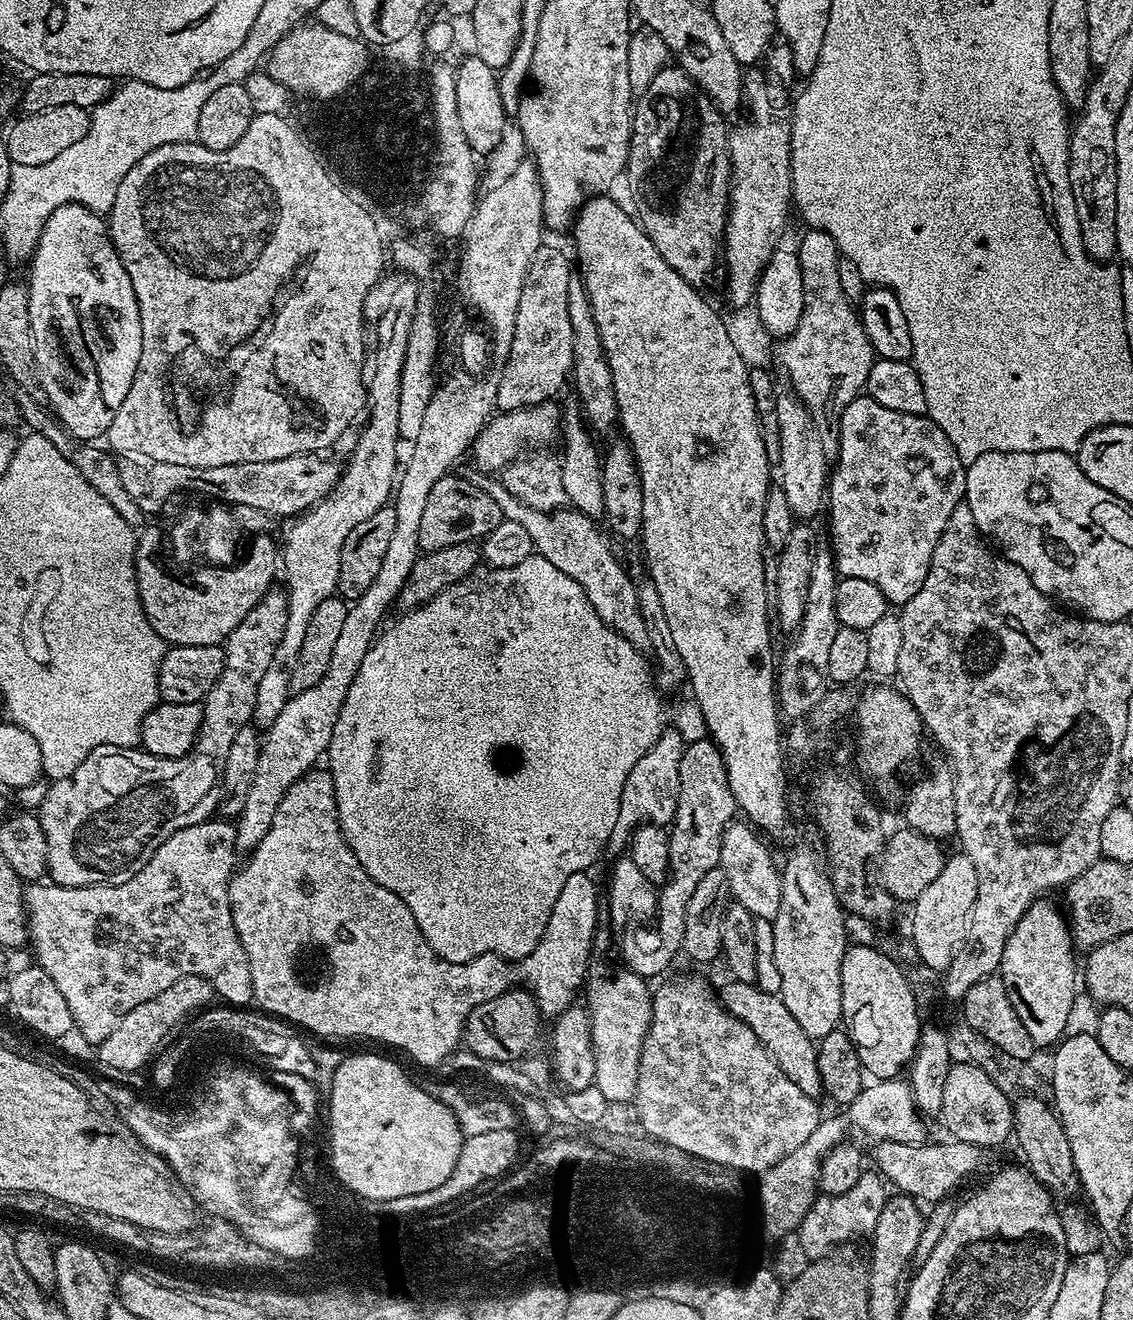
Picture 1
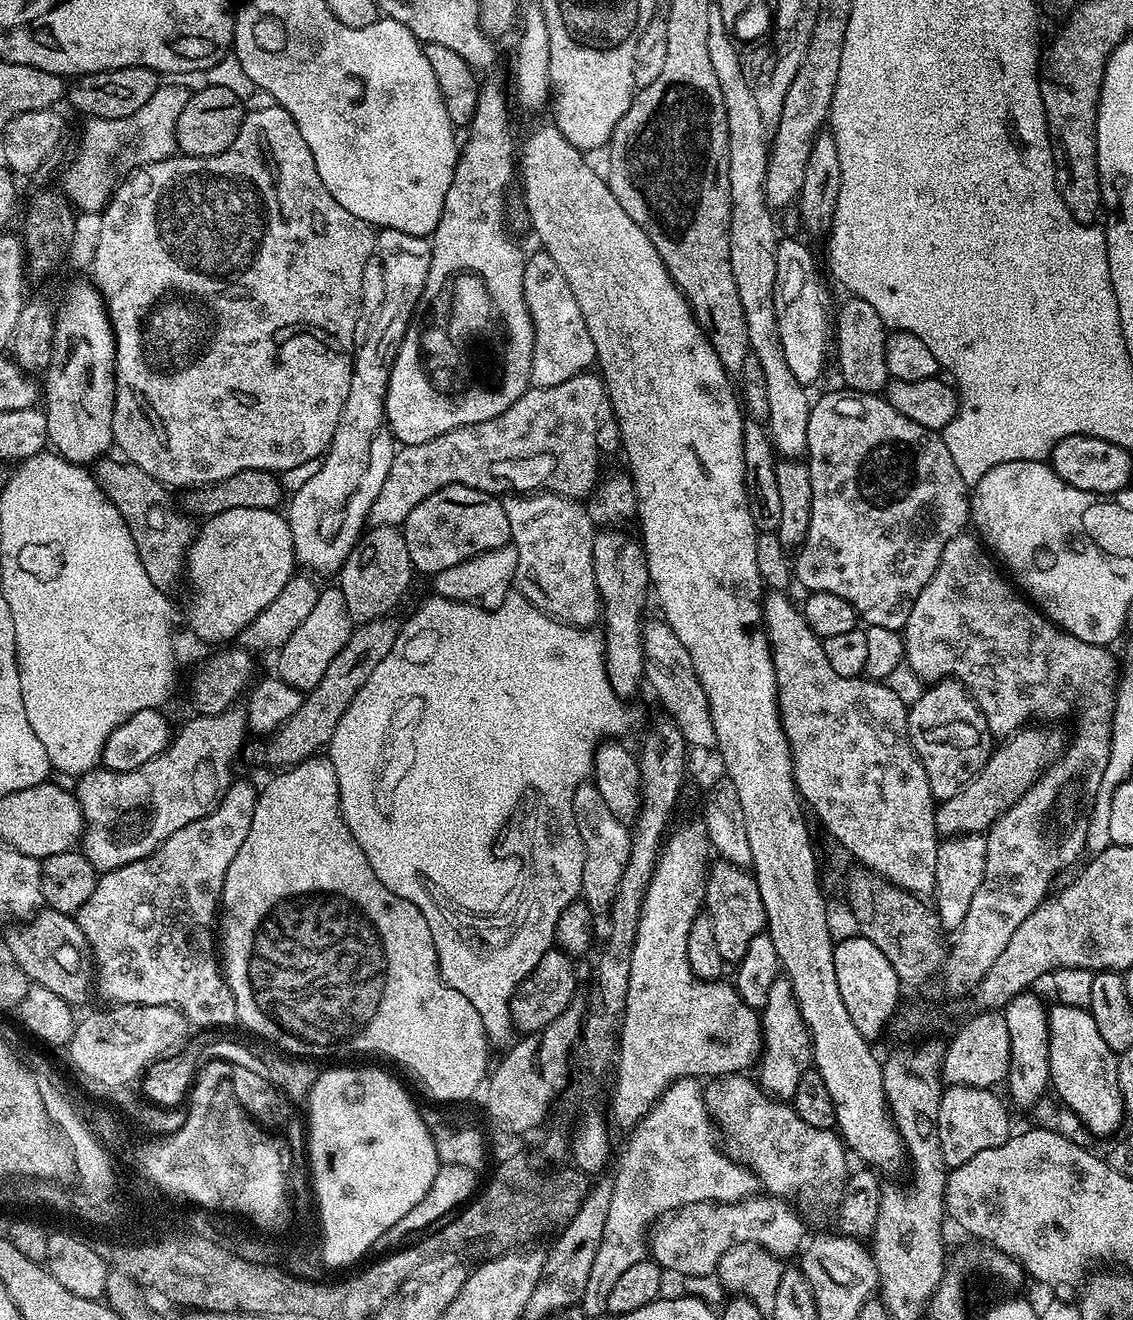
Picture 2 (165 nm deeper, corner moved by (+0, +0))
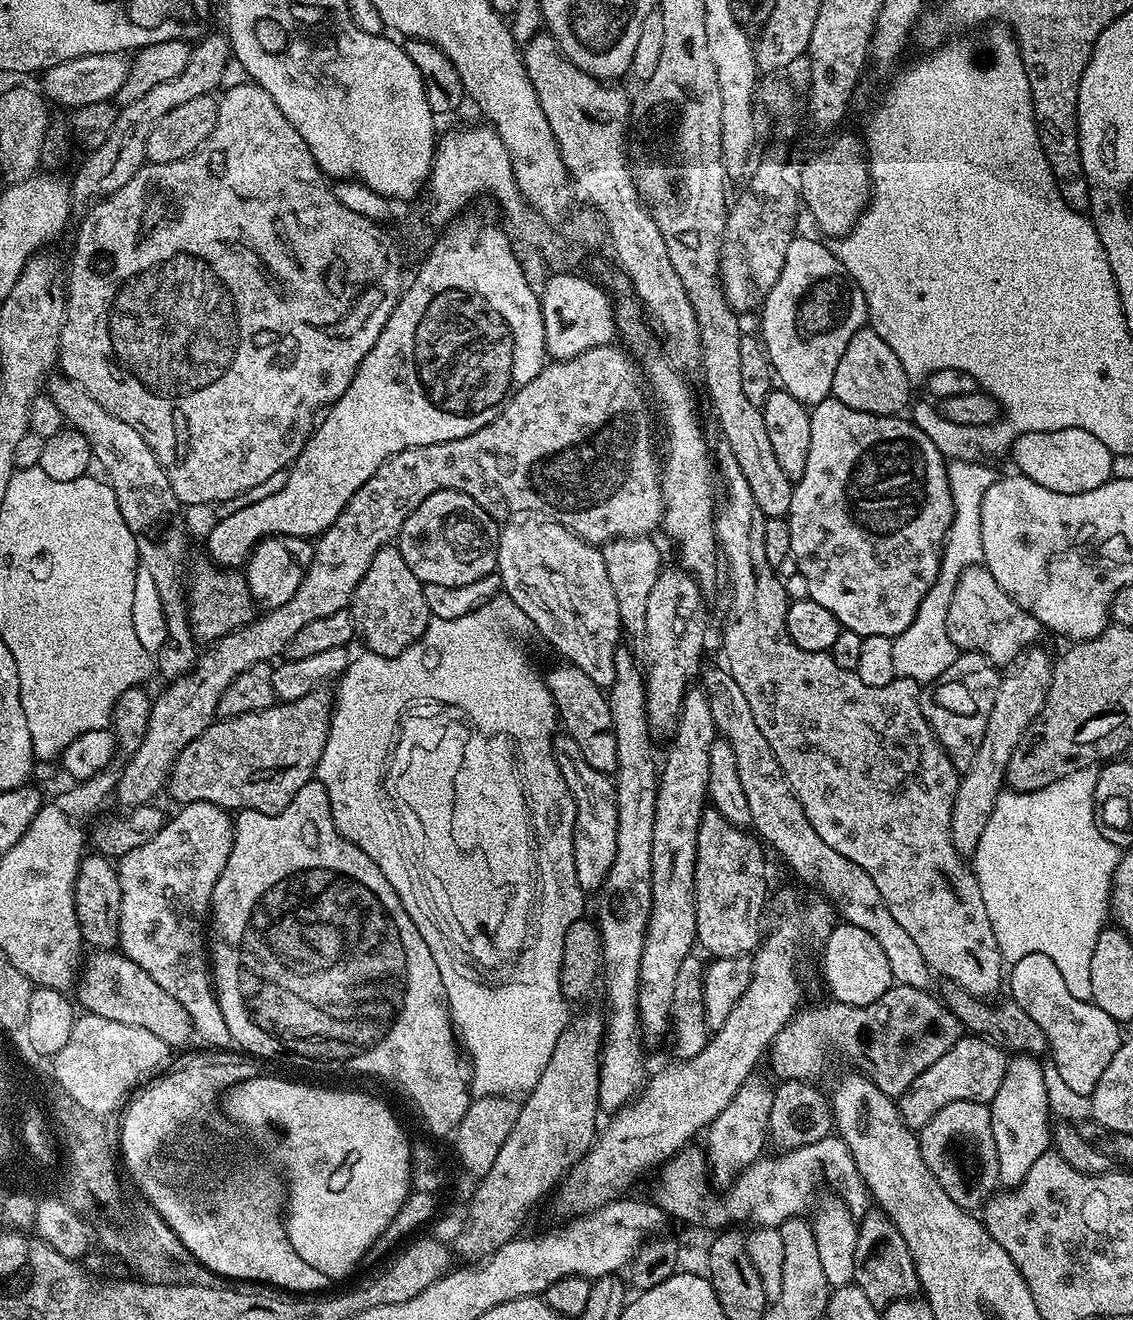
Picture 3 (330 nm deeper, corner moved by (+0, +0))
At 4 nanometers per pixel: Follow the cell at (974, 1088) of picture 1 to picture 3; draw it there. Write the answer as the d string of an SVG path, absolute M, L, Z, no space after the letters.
M950 1102L950 1106L942 1106L926 1126L919 1129L920 1149L926 1166L930 1166L930 1174L938 1178L942 1190L958 1202L958 1206L969 1210L979 1209L988 1203L988 1199L997 1191L1000 1184L998 1170L998 1150L994 1146L994 1130L992 1129L992 1109L987 1104L978 1102Z

